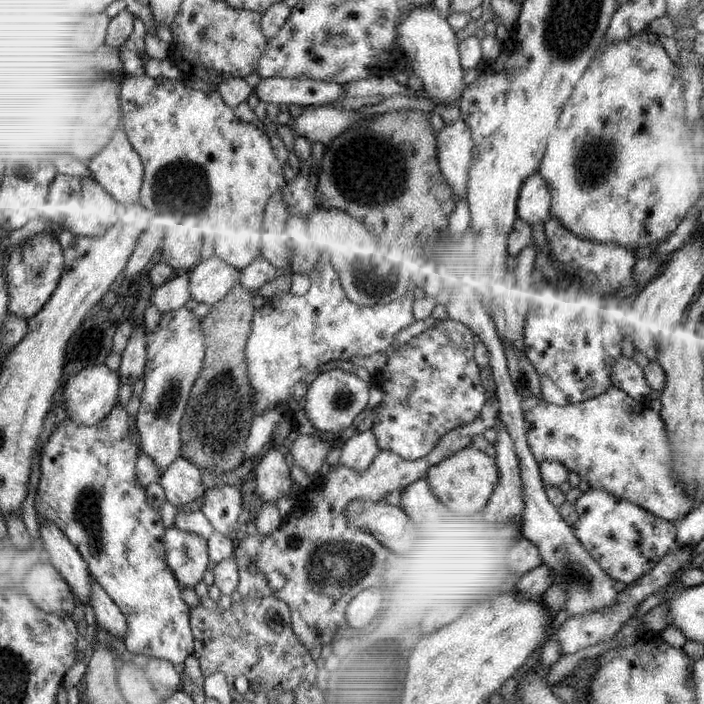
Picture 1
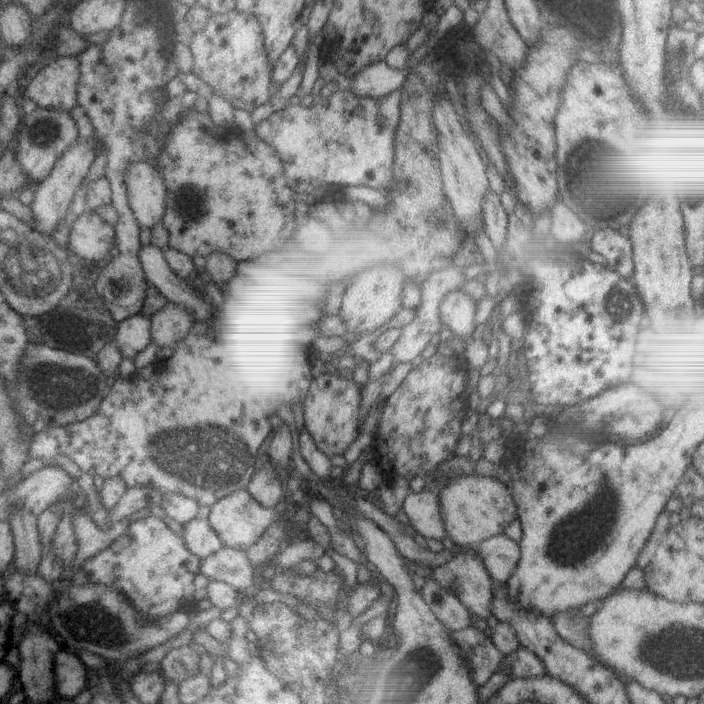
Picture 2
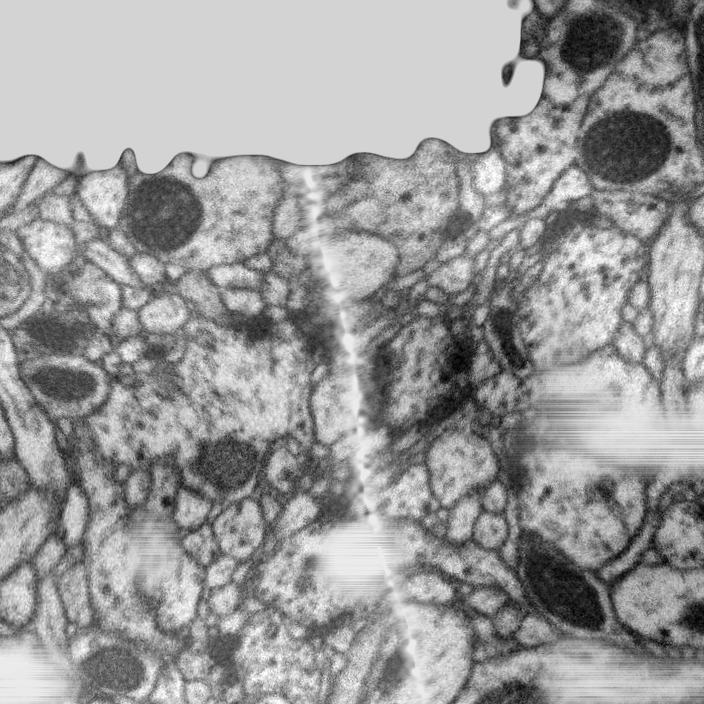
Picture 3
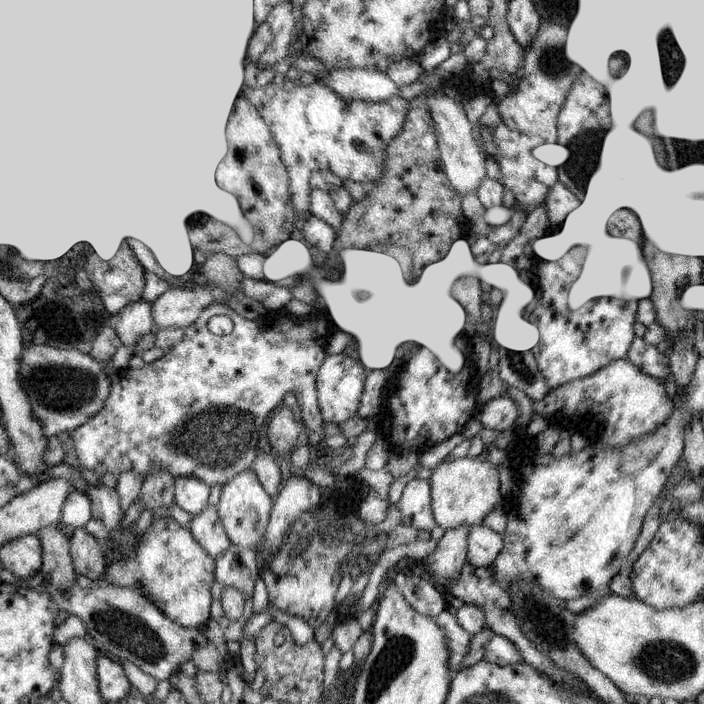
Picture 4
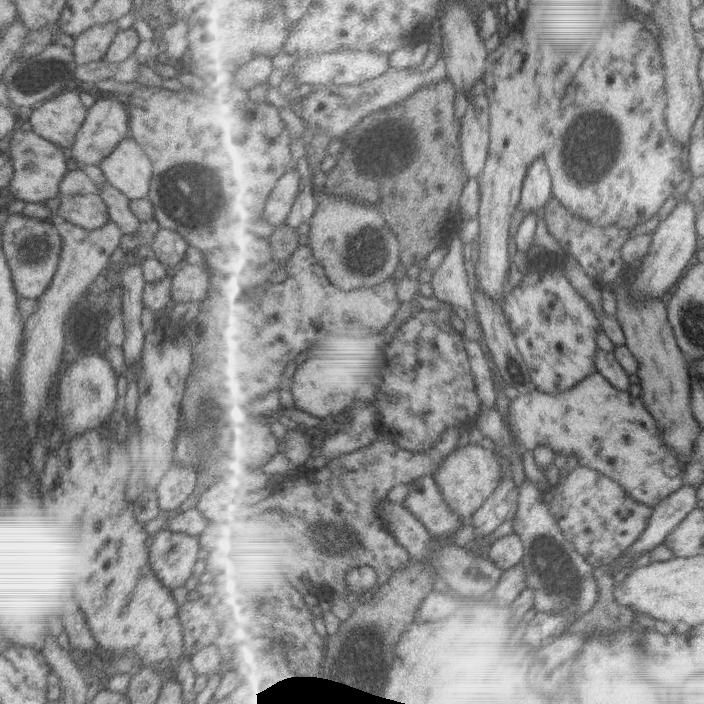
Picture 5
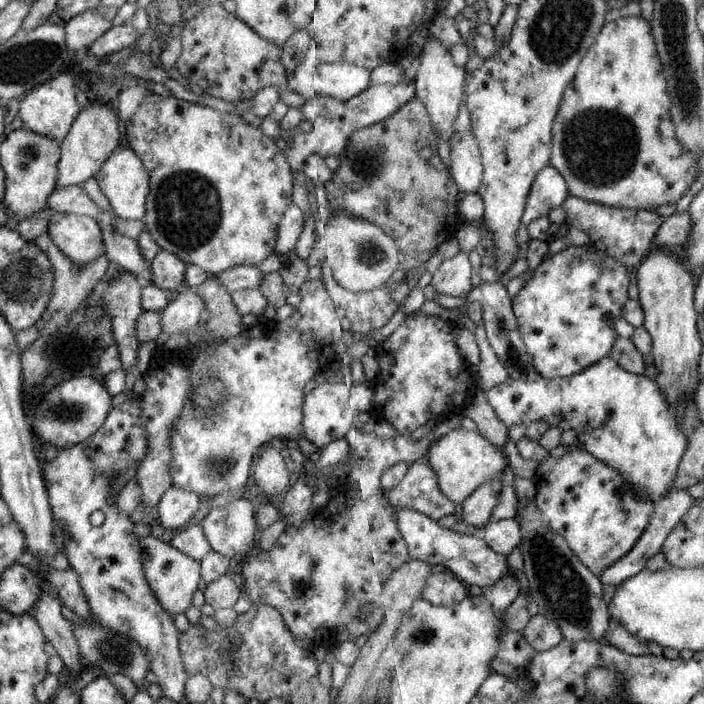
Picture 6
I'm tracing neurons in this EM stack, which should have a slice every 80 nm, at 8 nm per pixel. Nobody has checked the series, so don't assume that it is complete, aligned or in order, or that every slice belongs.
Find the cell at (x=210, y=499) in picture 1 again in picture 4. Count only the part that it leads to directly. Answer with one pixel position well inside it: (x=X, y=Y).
(x=246, y=509)

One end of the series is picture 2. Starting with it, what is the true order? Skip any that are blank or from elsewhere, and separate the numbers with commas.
2, 4, 3, 6, 5, 1

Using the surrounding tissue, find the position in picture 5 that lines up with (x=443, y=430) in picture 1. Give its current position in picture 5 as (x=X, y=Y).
(x=443, y=422)

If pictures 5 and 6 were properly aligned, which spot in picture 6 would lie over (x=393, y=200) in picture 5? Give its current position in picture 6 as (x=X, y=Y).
(x=389, y=208)

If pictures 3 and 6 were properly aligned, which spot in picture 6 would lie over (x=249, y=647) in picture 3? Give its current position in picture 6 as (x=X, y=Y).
(x=252, y=647)

